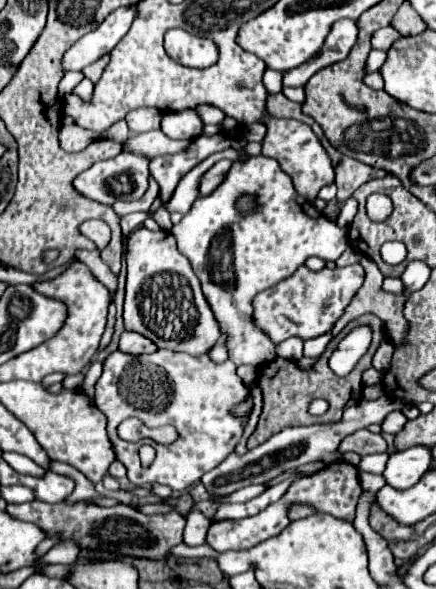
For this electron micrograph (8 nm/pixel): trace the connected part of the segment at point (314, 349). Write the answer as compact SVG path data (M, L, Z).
M326 333L326 335L320 335L320 337L316 337L316 339L306 341L306 343L304 343L304 357L318 357L318 355L322 355L322 351L326 349L330 337L332 337L332 335Z

